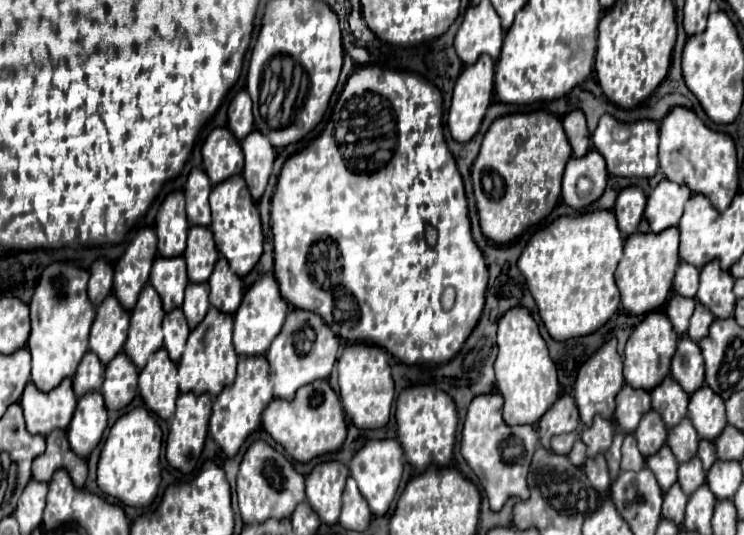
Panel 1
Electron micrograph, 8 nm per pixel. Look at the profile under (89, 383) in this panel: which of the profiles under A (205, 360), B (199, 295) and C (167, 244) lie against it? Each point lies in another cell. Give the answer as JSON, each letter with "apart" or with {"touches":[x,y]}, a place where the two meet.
{"A":"apart","B":"apart","C":"apart"}

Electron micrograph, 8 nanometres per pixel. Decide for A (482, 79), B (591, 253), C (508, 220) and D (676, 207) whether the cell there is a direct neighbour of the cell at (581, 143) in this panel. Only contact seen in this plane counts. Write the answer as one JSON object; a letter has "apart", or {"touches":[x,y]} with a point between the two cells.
{"A":"apart","B":"apart","C":{"touches":[566,136]},"D":"apart"}

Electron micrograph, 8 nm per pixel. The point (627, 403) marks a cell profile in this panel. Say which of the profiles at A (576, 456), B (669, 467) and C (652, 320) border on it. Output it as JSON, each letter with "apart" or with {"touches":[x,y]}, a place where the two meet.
{"A":"apart","B":"apart","C":{"touches":[636,388]}}

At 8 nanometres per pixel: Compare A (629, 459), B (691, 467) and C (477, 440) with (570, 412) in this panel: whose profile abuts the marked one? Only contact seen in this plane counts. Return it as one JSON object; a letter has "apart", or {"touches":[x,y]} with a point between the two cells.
{"A":"apart","B":"apart","C":{"touches":[537,434]}}

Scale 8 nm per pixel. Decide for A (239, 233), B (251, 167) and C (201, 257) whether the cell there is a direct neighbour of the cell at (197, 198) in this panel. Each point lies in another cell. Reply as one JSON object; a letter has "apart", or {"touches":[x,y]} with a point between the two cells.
{"A":{"touches":[210,206]},"B":"apart","C":{"touches":[200,226]}}

